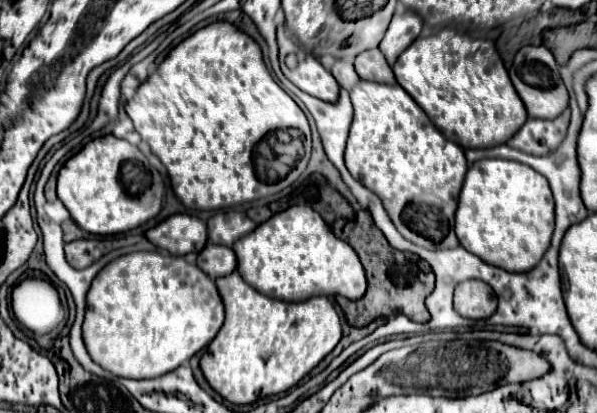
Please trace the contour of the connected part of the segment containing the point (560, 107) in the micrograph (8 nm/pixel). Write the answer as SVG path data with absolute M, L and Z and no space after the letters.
M525 46L525 48L521 48L517 52L511 68L509 68L509 78L511 78L519 98L523 100L529 116L533 116L533 118L559 116L569 104L567 90L565 90L565 86L559 78L559 72L557 72L557 62L545 46Z

